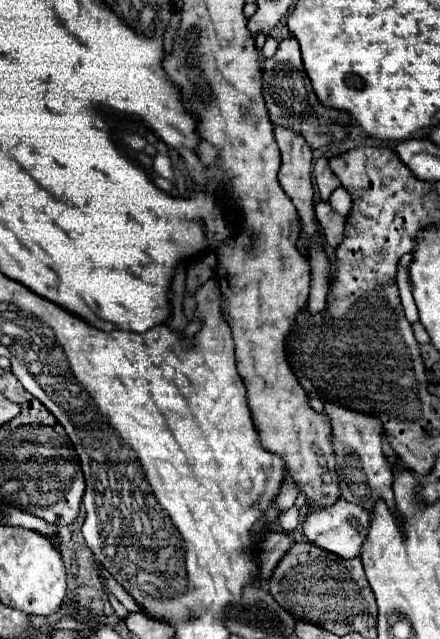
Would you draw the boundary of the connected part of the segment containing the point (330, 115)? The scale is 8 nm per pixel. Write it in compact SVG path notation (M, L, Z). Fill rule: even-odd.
M283 39L279 43L279 49L275 53L275 57L265 59L265 71L263 71L263 97L267 103L267 111L271 115L273 125L281 125L281 127L289 127L295 133L303 135L307 139L307 143L311 145L311 149L317 149L321 145L327 145L333 139L343 139L347 137L349 129L343 125L333 125L337 119L339 121L351 121L351 117L343 111L325 107L319 103L317 95L313 93L311 81L305 75L305 69L301 65L301 51L297 41L291 39Z

